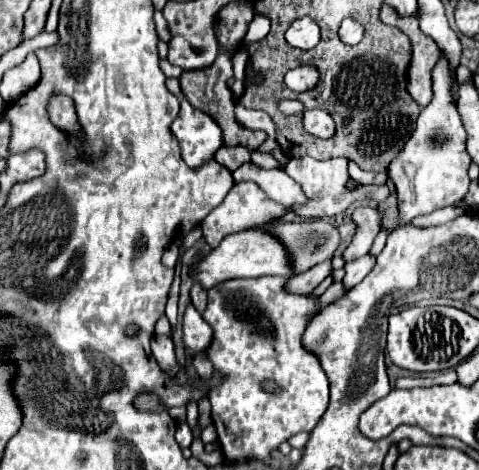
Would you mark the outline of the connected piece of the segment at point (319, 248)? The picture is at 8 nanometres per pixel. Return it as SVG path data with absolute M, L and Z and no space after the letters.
M272 222L264 226L266 230L274 230L274 234L282 234L286 242L290 242L290 250L298 254L298 266L306 266L306 270L326 258L332 258L334 250L338 248L338 230L324 222Z

